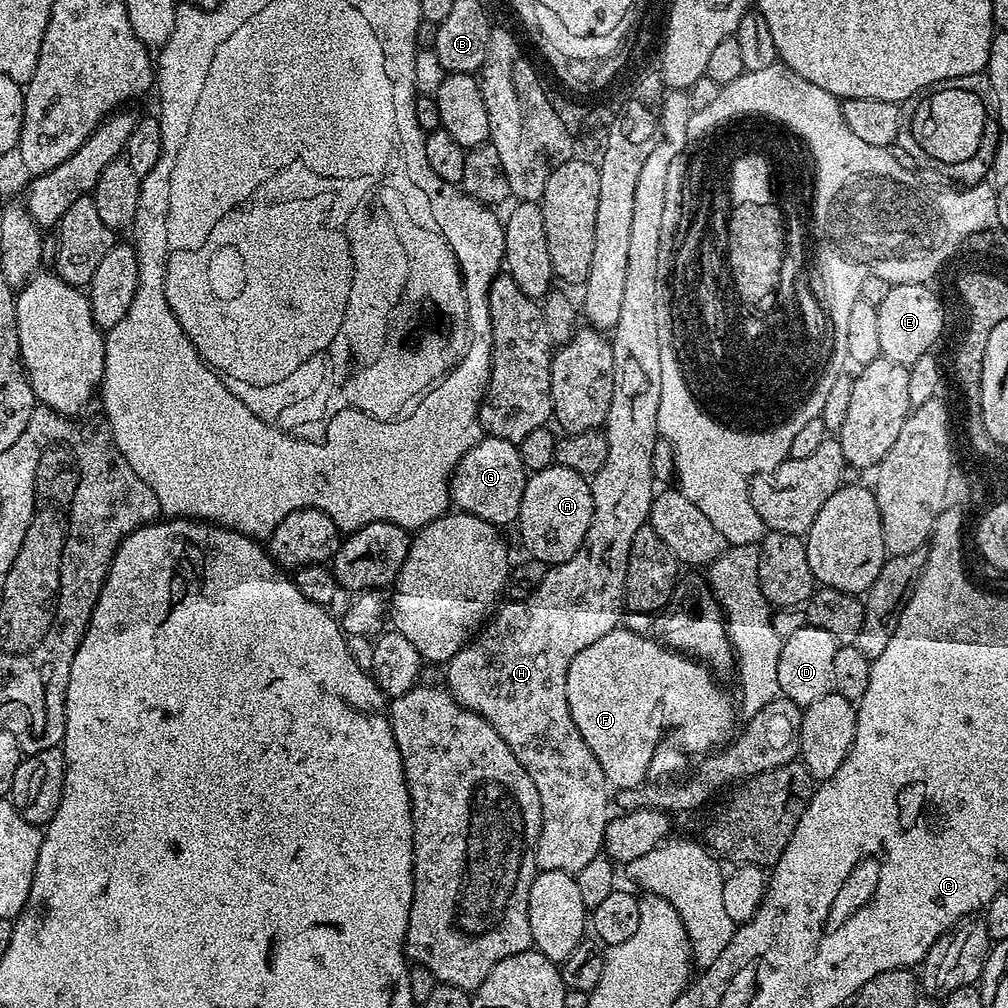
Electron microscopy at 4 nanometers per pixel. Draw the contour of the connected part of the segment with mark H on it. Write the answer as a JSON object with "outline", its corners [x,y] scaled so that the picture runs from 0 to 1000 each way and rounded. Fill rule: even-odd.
{"outline":[[[667,89],[662,93],[664,95],[661,96],[660,99],[658,96],[653,103],[653,110],[655,112],[654,136],[649,145],[649,149],[645,149],[645,154],[641,157],[641,161],[637,161],[637,169],[633,172],[633,185],[629,185],[629,216],[625,223],[625,244],[621,255],[621,281],[619,282],[617,291],[617,308],[613,311],[613,319],[610,325],[606,326],[605,329],[605,340],[607,342],[607,350],[609,351],[609,391],[605,399],[601,424],[598,426],[599,434],[603,437],[601,462],[597,462],[597,466],[593,466],[593,470],[586,473],[585,476],[587,493],[589,494],[589,510],[585,514],[585,526],[581,526],[581,534],[577,538],[577,542],[569,550],[569,554],[565,554],[557,560],[547,561],[542,569],[542,573],[538,573],[538,577],[534,581],[534,585],[530,585],[530,589],[526,589],[517,595],[504,595],[503,598],[501,598],[501,603],[498,604],[499,602],[497,602],[495,606],[477,622],[476,626],[461,639],[460,643],[454,645],[454,649],[450,649],[450,653],[443,656],[442,659],[442,664],[444,663],[444,676],[442,676],[442,682],[444,686],[447,687],[448,691],[450,691],[459,702],[464,702],[468,706],[473,706],[478,712],[482,712],[482,716],[486,716],[486,720],[490,720],[490,724],[494,724],[494,728],[498,728],[498,736],[502,736],[502,740],[506,740],[506,744],[510,744],[510,752],[514,752],[514,756],[518,756],[522,768],[526,768],[530,780],[534,780],[534,792],[538,796],[538,823],[536,824],[534,839],[532,840],[532,855],[533,858],[536,859],[567,859],[563,857],[568,857],[568,859],[574,862],[577,859],[581,859],[581,855],[589,855],[589,851],[596,848],[599,839],[601,819],[605,813],[605,805],[603,806],[603,798],[605,802],[605,779],[601,772],[601,768],[597,764],[597,760],[593,756],[593,752],[589,752],[589,744],[585,744],[585,740],[581,740],[581,736],[577,732],[573,720],[569,720],[569,712],[565,708],[565,696],[562,692],[562,669],[565,665],[565,657],[569,657],[569,653],[577,645],[581,645],[581,641],[589,641],[589,637],[593,637],[593,633],[598,633],[599,630],[608,627],[610,623],[616,622],[617,615],[615,615],[615,610],[621,607],[619,582],[621,581],[621,562],[625,558],[625,538],[629,538],[629,530],[631,527],[644,519],[644,512],[646,510],[646,498],[649,491],[649,483],[647,484],[647,482],[649,482],[649,475],[646,468],[646,447],[653,436],[651,420],[653,419],[653,399],[657,391],[656,344],[653,341],[652,320],[653,250],[654,240],[656,239],[656,213],[660,205],[660,186],[664,166],[668,164],[671,155],[680,154],[681,148],[683,147],[681,143],[682,121],[685,120],[685,115],[687,113],[687,106],[683,100],[682,90]]]}

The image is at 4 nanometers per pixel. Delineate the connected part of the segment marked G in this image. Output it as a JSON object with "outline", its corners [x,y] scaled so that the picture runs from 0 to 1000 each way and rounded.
{"outline":[[[481,432],[453,458],[446,477],[446,496],[455,507],[465,508],[493,522],[511,521],[516,515],[518,486],[522,486],[525,467],[516,453],[515,443],[493,433]]]}

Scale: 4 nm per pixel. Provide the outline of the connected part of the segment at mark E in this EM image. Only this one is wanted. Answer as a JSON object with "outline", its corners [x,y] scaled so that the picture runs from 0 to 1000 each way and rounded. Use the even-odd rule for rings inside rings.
{"outline":[[[886,282],[871,306],[874,354],[892,361],[906,361],[922,352],[937,329],[937,306],[921,282]]]}

